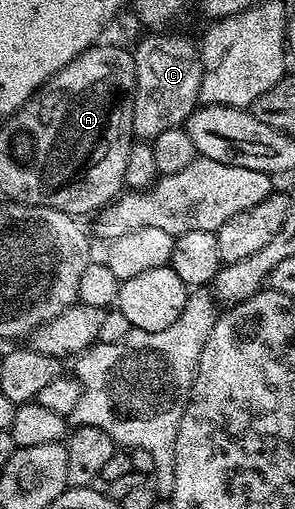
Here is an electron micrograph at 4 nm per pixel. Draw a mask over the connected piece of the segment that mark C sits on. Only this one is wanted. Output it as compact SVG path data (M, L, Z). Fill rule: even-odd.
M150 32L134 47L134 71L138 86L134 90L134 119L132 128L135 139L153 140L162 132L181 127L199 105L198 93L202 83L202 59L197 45L174 34L178 32Z

